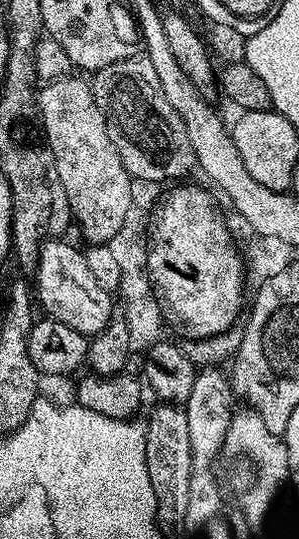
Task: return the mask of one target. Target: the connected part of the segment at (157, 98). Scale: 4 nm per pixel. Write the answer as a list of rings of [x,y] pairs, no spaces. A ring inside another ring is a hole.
[[[128,54],[124,60],[118,60],[113,62],[109,66],[100,68],[98,72],[94,73],[93,79],[90,81],[91,89],[95,95],[95,101],[97,106],[101,106],[101,114],[105,114],[105,126],[107,127],[107,133],[109,138],[113,142],[113,146],[117,146],[117,154],[121,158],[121,162],[125,166],[125,170],[136,181],[139,180],[175,180],[171,182],[179,182],[184,179],[183,176],[190,168],[196,167],[195,155],[193,154],[193,146],[189,146],[189,134],[185,134],[185,122],[181,122],[181,118],[177,115],[177,110],[173,110],[173,106],[169,106],[168,100],[165,98],[165,94],[161,94],[161,86],[157,82],[157,70],[153,70],[153,62],[147,60],[146,55]]]

